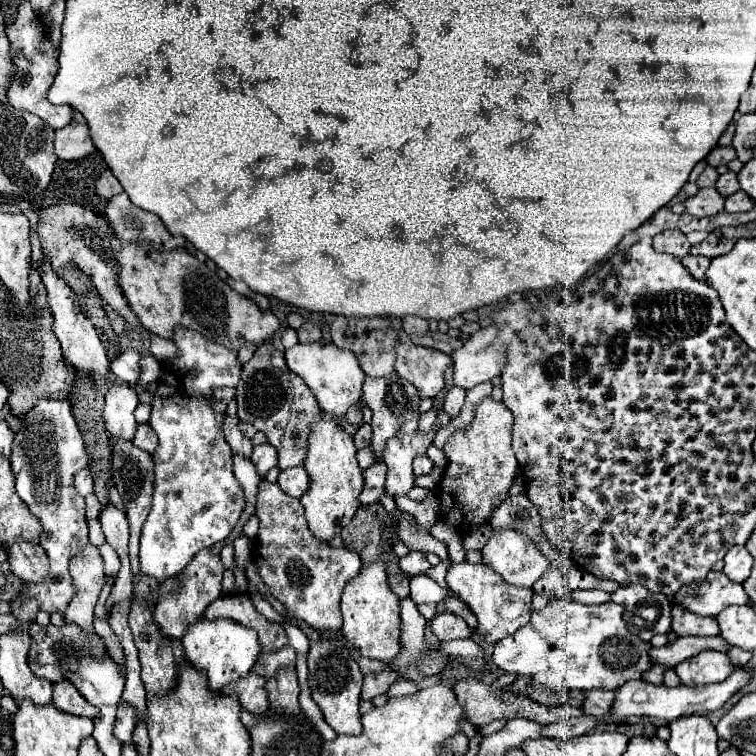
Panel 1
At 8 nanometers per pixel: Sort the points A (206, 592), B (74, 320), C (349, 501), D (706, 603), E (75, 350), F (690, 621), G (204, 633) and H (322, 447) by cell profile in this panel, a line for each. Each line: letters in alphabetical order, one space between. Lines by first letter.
A
B E
C H
D
F
G

